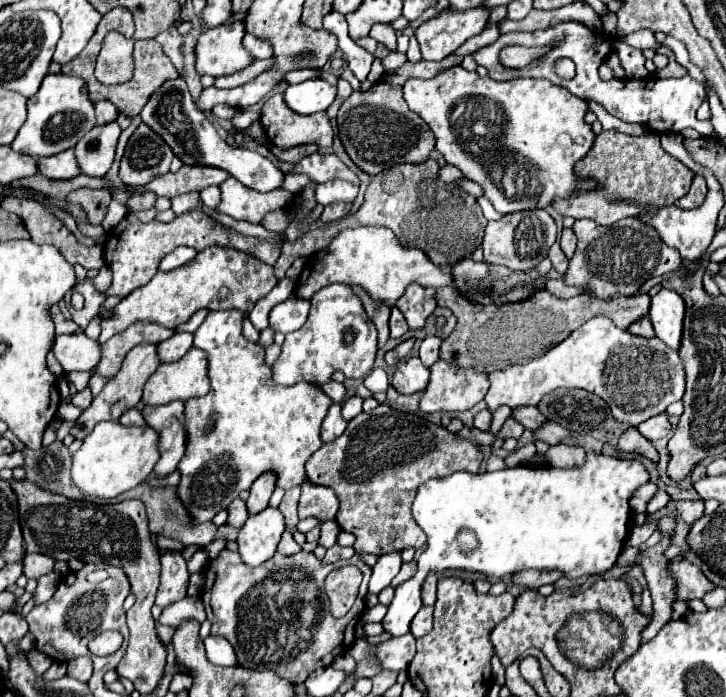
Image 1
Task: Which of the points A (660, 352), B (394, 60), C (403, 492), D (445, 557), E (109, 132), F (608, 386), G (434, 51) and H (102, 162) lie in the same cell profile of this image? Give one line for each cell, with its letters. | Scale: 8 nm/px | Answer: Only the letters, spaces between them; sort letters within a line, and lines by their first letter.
A F
B
C
D
E H
G

